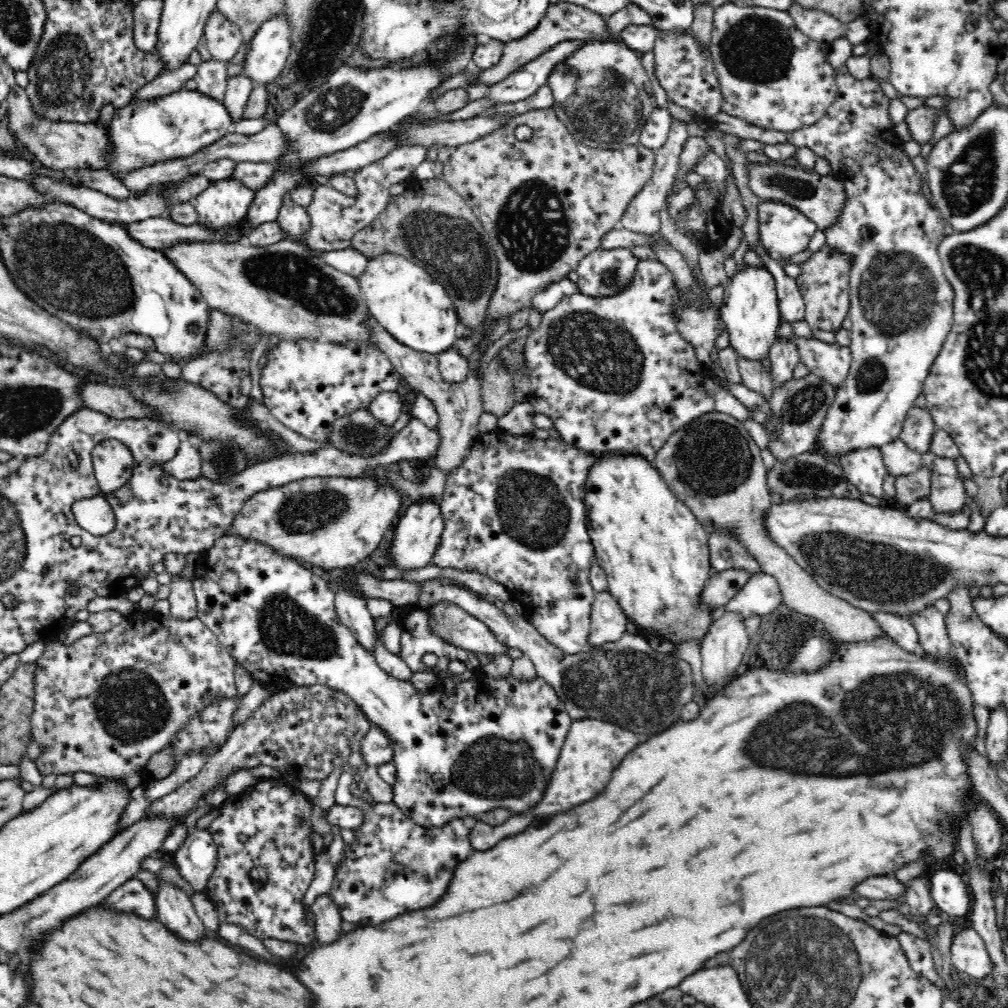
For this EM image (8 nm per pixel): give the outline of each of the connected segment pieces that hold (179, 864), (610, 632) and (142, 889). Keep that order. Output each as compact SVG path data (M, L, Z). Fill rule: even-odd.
M192 829L184 845L172 856L181 878L200 893L206 892L217 861L217 846L209 838L207 829Z
M609 589L596 592L591 613L590 643L587 649L620 640L628 630L628 618Z
M136 878L116 888L100 906L112 914L132 915L142 920L154 920L157 914L154 893Z

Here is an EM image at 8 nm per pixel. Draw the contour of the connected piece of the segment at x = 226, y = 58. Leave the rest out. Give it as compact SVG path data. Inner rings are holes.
M218 10L207 20L203 36L211 57L227 64L243 44L240 29Z

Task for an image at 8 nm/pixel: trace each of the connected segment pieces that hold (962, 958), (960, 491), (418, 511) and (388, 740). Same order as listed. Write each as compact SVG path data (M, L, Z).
M966 928L953 937L950 956L952 964L960 972L966 972L976 980L991 976L992 961L983 939L975 929Z
M934 456L932 470L929 472L928 479L931 483L931 494L928 499L934 512L954 512L966 505L966 490L958 476L955 460Z
M426 498L426 500L411 503L406 508L404 516L400 518L394 531L389 549L391 566L397 569L413 569L430 565L446 528L447 520L445 520L445 515L442 513L442 505L436 498Z
M370 728L362 740L360 752L368 765L380 766L392 762L394 758L394 739L388 731L380 728Z

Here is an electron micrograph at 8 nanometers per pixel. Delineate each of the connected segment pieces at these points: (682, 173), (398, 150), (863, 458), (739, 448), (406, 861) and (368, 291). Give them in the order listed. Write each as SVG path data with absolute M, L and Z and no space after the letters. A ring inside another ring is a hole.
M690 136L684 144L684 150L680 156L679 169L675 176L675 183L672 190L670 190L670 198L676 196L680 190L688 188L686 184L686 176L700 164L700 160L708 154L714 152L714 147L706 141L703 137Z
M406 143L396 147L382 160L372 162L352 173L358 188L358 196L350 198L336 191L325 181L313 186L310 203L306 206L310 215L310 232L304 238L304 245L322 253L324 251L344 250L351 246L352 237L360 230L370 226L388 206L392 198L390 188L394 184L408 181L412 172L421 163L425 148L416 143Z
M876 446L856 448L846 454L834 454L832 462L843 468L852 483L861 494L876 496L878 500L886 498L882 482L887 474L883 455Z
M716 411L702 414L672 434L668 441L656 458L656 469L661 477L698 521L709 528L737 528L738 539L758 559L762 572L777 580L783 604L814 618L836 642L856 642L884 634L870 613L828 594L812 575L765 538L762 522L767 506L771 505L763 462L766 451L744 429L743 422Z
M352 774L340 775L335 790L336 804L362 807L366 814L373 815L373 820L356 829L358 842L346 846L351 854L346 856L344 867L336 871L329 891L341 909L342 918L358 926L380 926L402 914L432 908L446 894L457 867L474 852L470 832L478 817L462 815L440 826L422 826L392 802L369 806L365 798L350 793L352 781Z
M396 253L379 254L369 259L358 280L373 318L402 345L420 353L439 354L460 337L460 319L446 287L407 257Z

